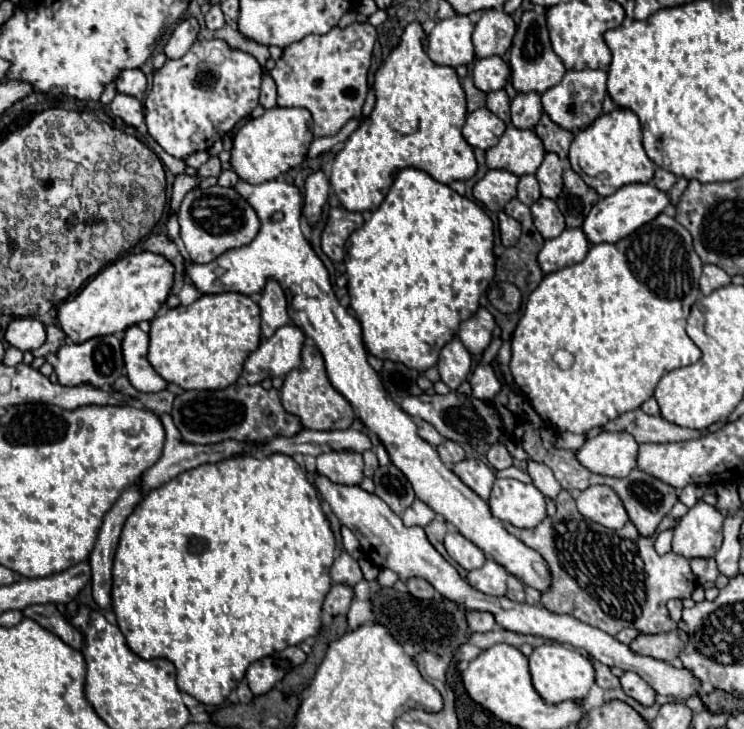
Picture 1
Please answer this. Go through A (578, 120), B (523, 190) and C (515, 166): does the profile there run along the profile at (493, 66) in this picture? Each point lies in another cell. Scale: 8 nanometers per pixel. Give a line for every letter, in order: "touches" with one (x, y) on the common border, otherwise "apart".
A: apart
B: apart
C: apart

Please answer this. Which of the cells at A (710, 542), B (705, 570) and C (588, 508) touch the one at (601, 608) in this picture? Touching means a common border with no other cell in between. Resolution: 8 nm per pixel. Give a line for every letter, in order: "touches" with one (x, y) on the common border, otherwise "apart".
A: touches (680, 555)
B: touches (693, 572)
C: touches (594, 520)

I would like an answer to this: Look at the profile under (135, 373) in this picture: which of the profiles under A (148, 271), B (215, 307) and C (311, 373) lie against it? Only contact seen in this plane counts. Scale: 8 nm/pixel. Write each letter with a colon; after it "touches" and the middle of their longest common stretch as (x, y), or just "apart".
A: touches (129, 326)
B: touches (152, 365)
C: apart

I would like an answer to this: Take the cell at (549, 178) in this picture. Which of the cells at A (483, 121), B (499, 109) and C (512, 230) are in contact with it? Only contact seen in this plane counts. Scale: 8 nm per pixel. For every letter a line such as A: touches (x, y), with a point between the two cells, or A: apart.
A: apart
B: apart
C: apart

